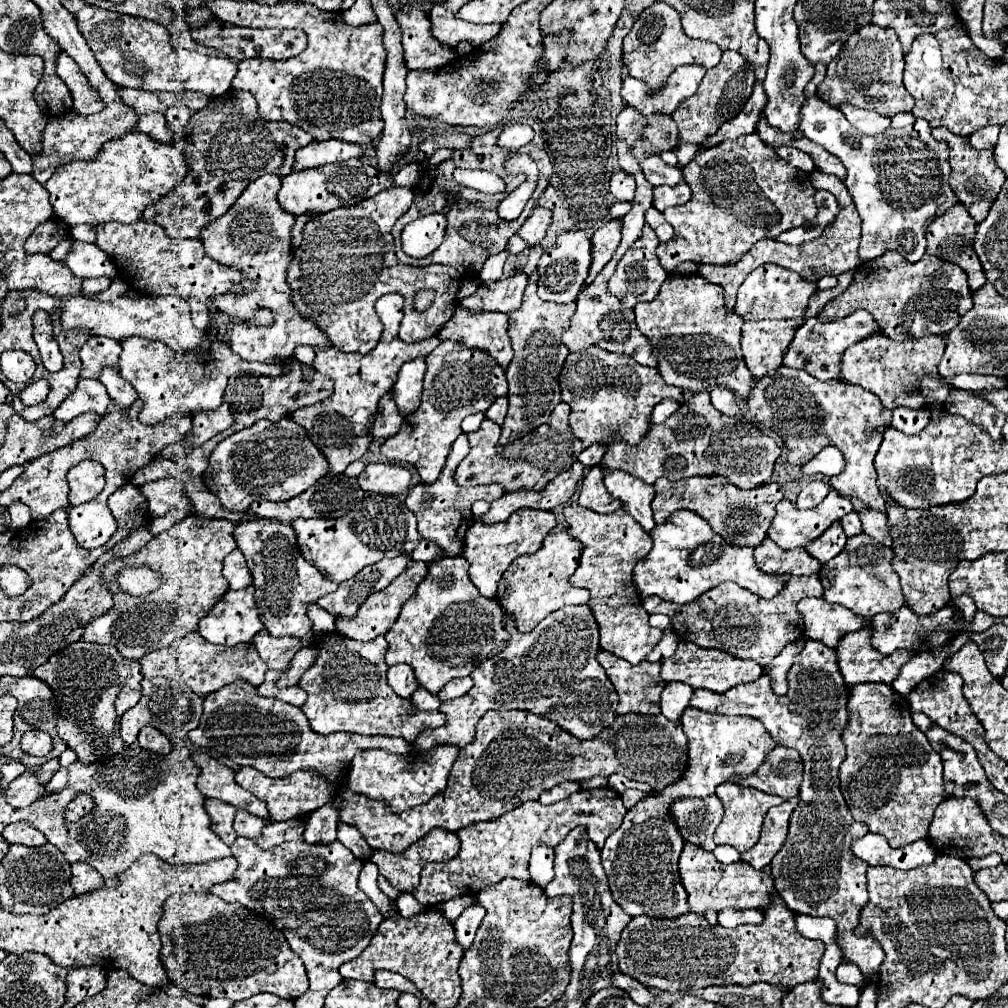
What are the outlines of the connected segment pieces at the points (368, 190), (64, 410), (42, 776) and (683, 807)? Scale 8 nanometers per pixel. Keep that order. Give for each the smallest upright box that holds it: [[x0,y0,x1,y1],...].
[[278,161,422,215],[54,377,110,421],[34,759,60,783],[672,795,724,851]]

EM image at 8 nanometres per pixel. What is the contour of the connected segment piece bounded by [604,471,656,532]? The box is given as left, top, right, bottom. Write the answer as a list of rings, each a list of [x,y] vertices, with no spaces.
[[[624,471],[604,473],[604,485],[612,497],[618,497],[622,501],[622,507],[646,532],[652,530],[652,527],[656,525],[652,519],[652,509],[650,509],[650,503],[654,499],[652,485],[644,485],[640,479]]]

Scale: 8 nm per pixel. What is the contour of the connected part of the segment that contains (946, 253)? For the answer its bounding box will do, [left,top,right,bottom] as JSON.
[926,205,986,291]

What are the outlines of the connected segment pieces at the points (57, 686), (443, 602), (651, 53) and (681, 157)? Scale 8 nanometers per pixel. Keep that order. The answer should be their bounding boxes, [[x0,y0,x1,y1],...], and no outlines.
[[32,641,142,763],[386,555,508,695],[622,1,722,91],[674,143,698,167]]

